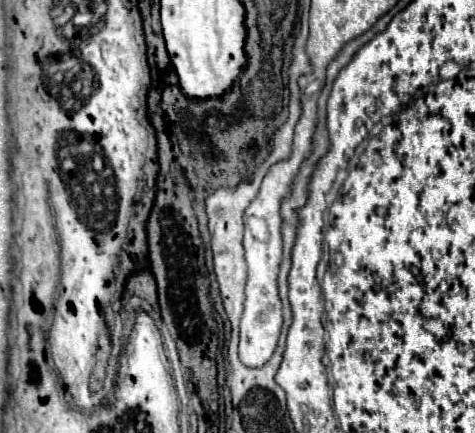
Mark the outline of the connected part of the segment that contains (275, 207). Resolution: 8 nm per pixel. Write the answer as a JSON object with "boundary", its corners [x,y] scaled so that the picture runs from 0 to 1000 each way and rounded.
{"boundary":[[[657,215],[648,224],[636,219],[636,266],[619,293],[615,358],[606,367],[577,376],[564,390],[539,460],[514,487],[514,524],[518,524],[514,580],[518,580],[518,607],[522,607],[522,649],[518,649],[514,727],[505,741],[505,834],[518,848],[552,848],[573,824],[585,792],[589,760],[594,760],[594,700],[585,686],[585,654],[581,654],[589,594],[594,594],[589,464],[606,446],[611,423],[619,404],[627,400],[636,367],[653,349],[653,321],[657,321],[661,279],[665,279],[665,233],[669,233],[669,215]]]}

